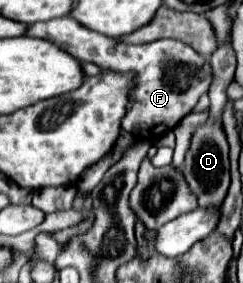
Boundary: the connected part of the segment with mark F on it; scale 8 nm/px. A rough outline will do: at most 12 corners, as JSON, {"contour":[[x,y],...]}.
{"contour":[[61,16],[27,26],[81,62],[135,70],[123,130],[155,142],[211,84],[179,40],[119,44]]}

